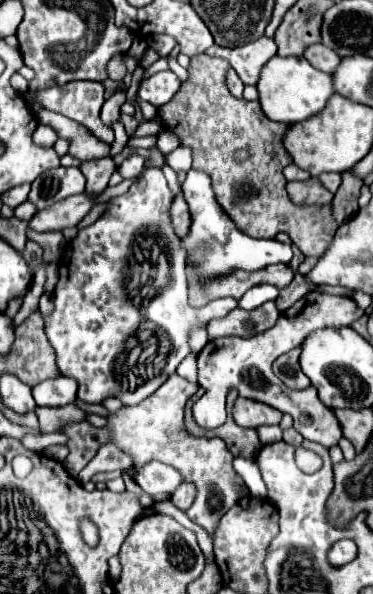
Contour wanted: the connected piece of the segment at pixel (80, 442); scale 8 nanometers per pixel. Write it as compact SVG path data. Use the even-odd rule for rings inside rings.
M172 374L152 396L142 400L136 406L122 406L118 412L108 416L108 428L94 428L90 422L76 422L64 426L62 432L70 436L68 448L70 458L64 460L64 468L70 476L78 478L78 472L94 458L100 444L106 440L114 440L120 450L134 458L134 466L142 466L150 460L160 460L164 464L172 464L184 474L184 482L194 482L198 488L196 502L186 510L188 518L214 534L218 528L218 520L238 502L238 486L240 476L232 468L232 454L228 452L224 440L220 438L192 438L184 432L184 406L190 396L198 390L198 384L184 380L178 374Z

